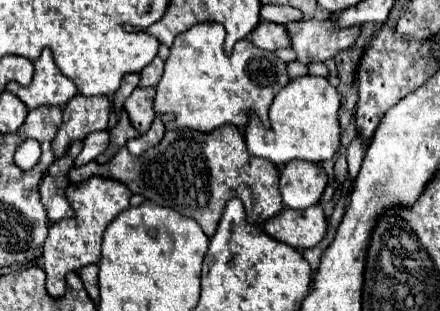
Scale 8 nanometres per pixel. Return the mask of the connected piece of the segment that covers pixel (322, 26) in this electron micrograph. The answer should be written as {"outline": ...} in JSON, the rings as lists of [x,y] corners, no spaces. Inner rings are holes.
{"outline":[[[298,20],[286,24],[292,48],[302,64],[326,62],[346,50],[360,34],[360,26],[336,28],[334,20]]]}

